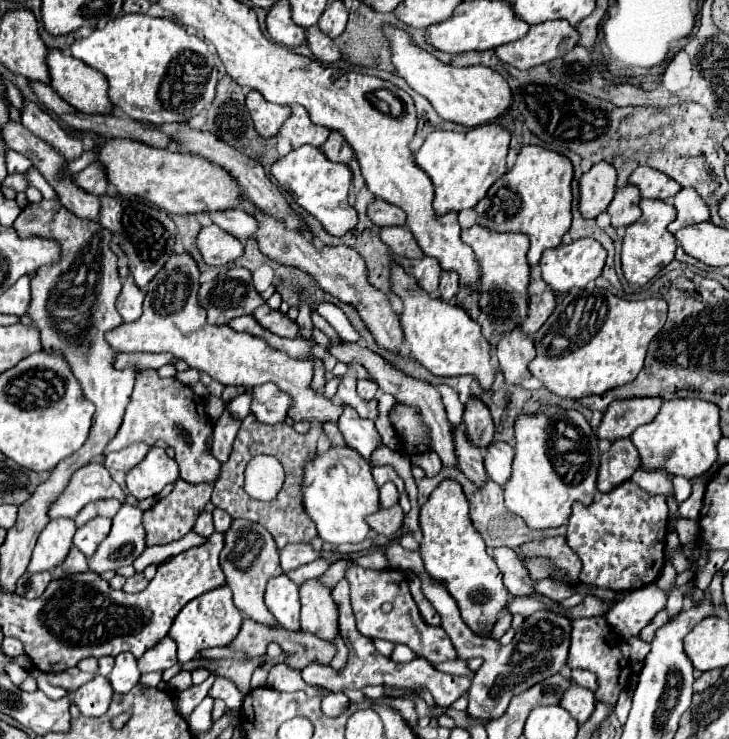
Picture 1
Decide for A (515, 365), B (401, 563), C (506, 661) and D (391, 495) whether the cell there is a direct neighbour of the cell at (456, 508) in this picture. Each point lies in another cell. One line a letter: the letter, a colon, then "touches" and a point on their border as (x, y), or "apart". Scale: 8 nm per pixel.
A: apart
B: touches (423, 562)
C: touches (459, 610)
D: apart

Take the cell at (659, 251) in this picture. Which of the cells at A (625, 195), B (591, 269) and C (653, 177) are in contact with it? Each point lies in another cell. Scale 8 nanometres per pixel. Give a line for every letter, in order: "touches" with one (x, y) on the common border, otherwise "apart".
A: touches (638, 218)
B: apart
C: touches (655, 198)

